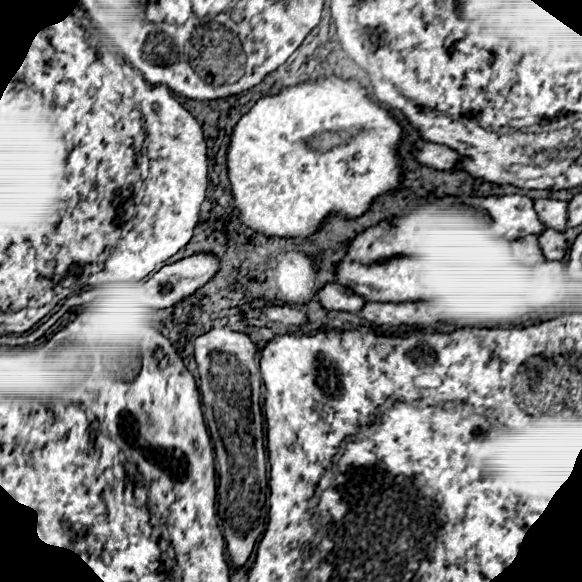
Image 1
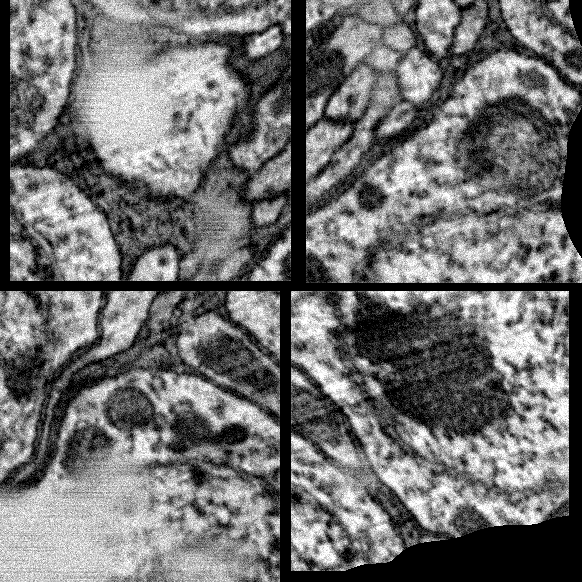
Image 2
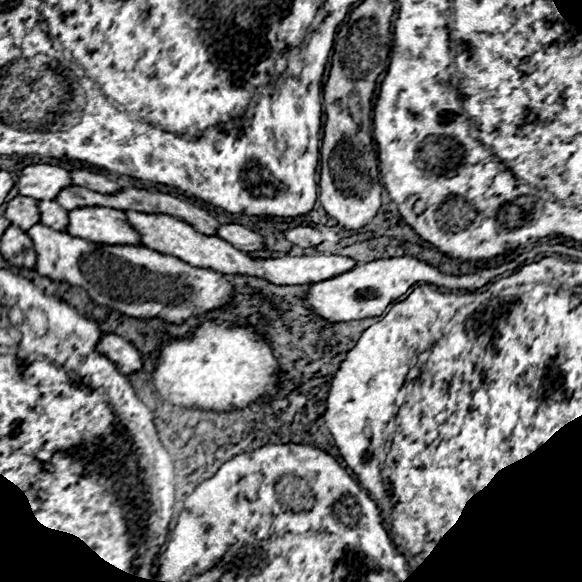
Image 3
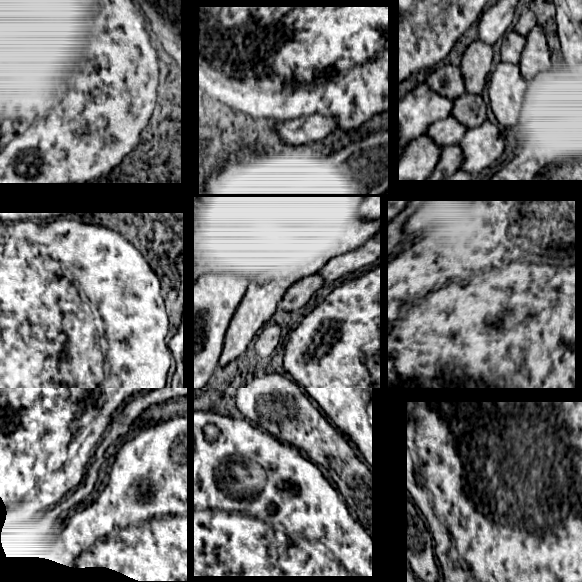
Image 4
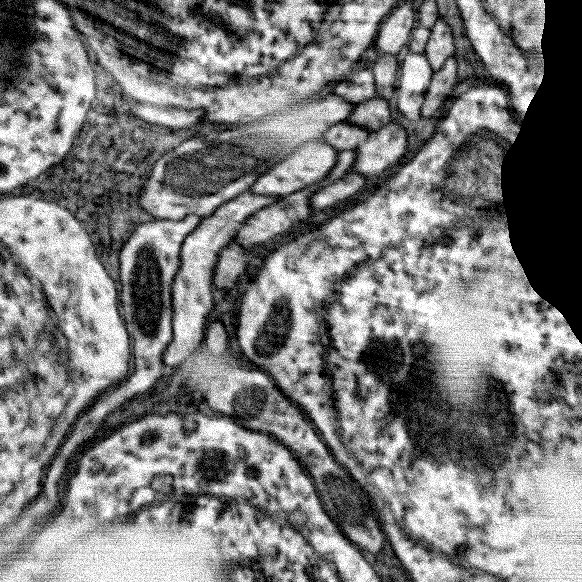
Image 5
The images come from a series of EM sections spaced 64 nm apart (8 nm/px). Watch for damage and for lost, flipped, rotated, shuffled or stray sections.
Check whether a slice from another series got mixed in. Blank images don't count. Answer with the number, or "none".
none

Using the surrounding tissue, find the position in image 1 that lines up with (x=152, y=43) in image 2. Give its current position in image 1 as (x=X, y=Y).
(x=342, y=83)

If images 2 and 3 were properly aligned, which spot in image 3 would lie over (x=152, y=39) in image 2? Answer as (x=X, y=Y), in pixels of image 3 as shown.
(x=164, y=432)

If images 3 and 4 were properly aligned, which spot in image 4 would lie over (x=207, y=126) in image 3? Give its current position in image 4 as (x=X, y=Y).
(x=406, y=328)

